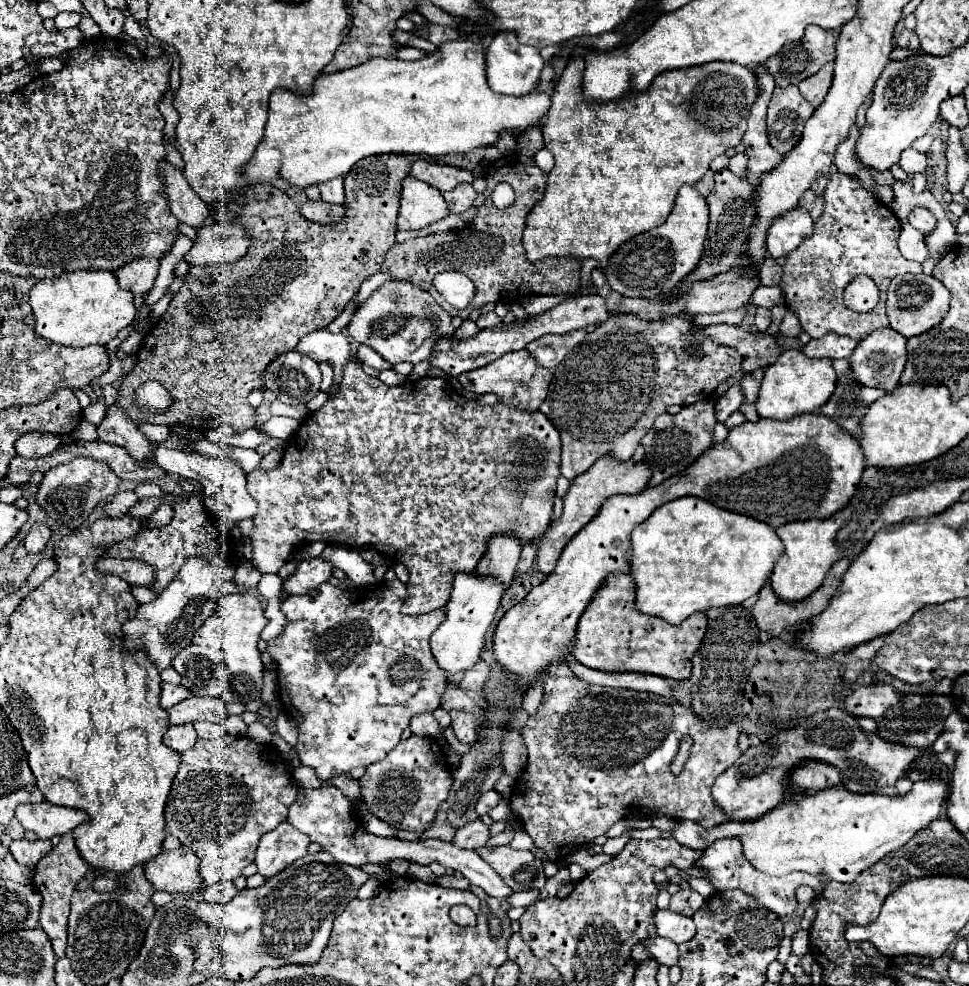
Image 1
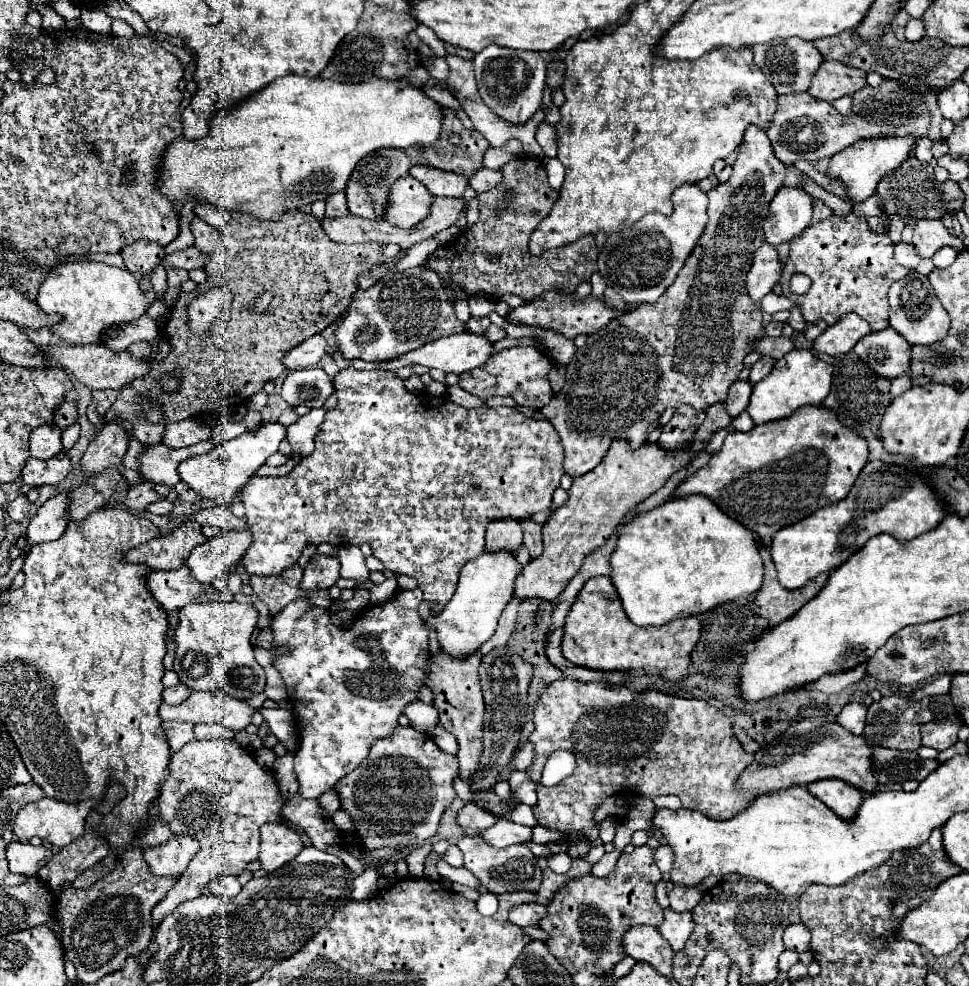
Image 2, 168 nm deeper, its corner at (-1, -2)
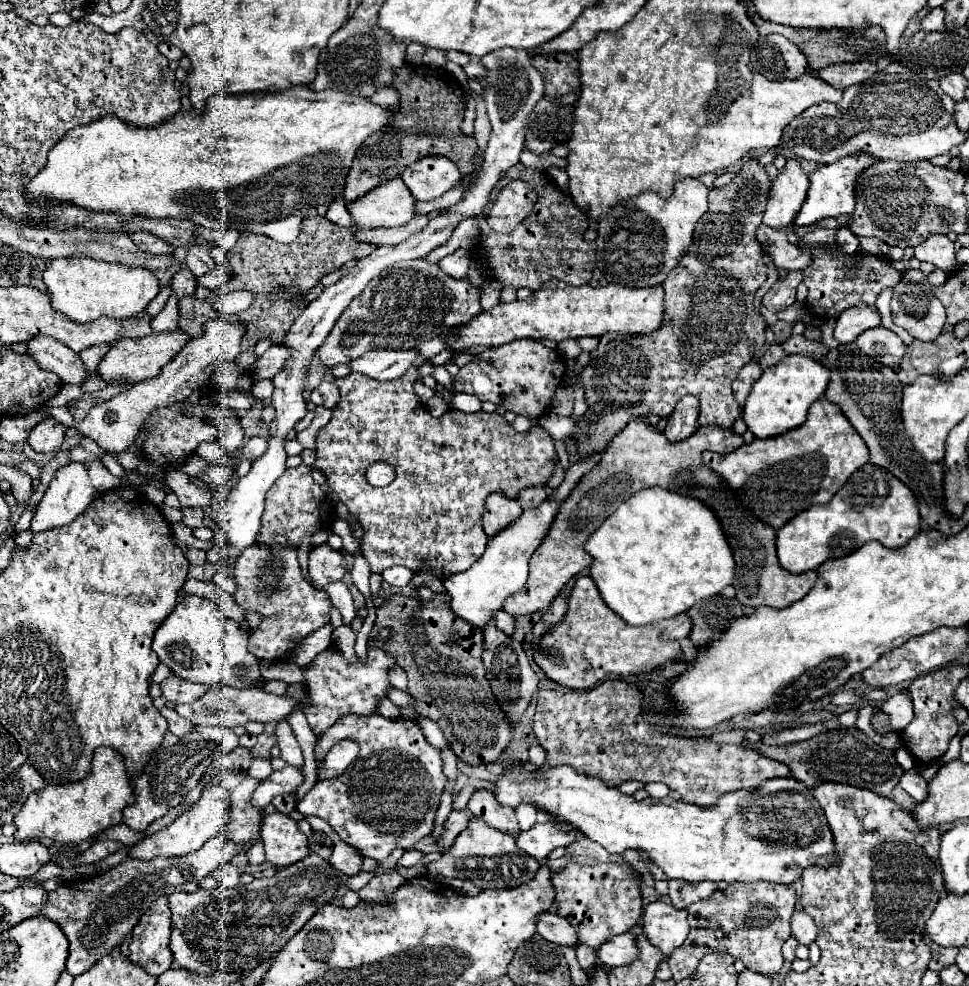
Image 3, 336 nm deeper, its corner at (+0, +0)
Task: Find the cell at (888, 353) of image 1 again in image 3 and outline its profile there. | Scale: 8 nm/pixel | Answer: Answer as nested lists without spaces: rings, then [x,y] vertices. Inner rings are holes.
[[[884,326],[862,332],[856,338],[856,344],[864,354],[868,354],[870,358],[874,358],[890,368],[896,368],[906,352],[906,344],[900,340],[900,336]]]

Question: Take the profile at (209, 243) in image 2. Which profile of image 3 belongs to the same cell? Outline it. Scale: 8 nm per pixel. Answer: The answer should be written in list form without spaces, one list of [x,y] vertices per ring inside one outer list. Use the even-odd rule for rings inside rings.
[[[192,244],[186,254],[186,268],[194,276],[204,276],[210,272],[210,266],[214,266],[214,260],[210,256],[210,248],[204,244]]]

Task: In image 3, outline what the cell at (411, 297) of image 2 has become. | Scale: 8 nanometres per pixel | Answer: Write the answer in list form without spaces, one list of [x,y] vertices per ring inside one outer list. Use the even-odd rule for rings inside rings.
[[[426,260],[394,264],[370,280],[362,296],[342,312],[338,324],[326,338],[326,344],[318,348],[318,358],[326,368],[334,368],[376,348],[412,350],[420,342],[432,340],[458,324],[470,322],[470,318],[482,312],[480,296],[482,290],[468,278],[456,280],[444,274],[438,264]]]

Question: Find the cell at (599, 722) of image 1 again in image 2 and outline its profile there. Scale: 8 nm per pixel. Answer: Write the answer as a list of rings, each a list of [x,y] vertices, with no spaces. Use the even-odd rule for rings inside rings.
[[[565,678],[565,680],[555,680],[555,682],[551,682],[551,684],[547,686],[547,690],[539,696],[539,700],[537,700],[537,704],[535,704],[533,722],[535,722],[535,730],[531,732],[529,742],[535,746],[535,760],[533,760],[533,764],[527,768],[527,774],[529,774],[529,778],[537,784],[537,796],[539,796],[537,804],[533,806],[533,814],[535,814],[537,822],[539,822],[541,826],[549,828],[549,830],[557,830],[557,832],[561,832],[561,834],[581,832],[581,834],[585,834],[587,840],[597,840],[597,838],[599,838],[599,824],[595,822],[595,812],[597,812],[599,804],[601,804],[605,798],[617,796],[617,794],[621,794],[621,792],[625,792],[625,790],[635,790],[635,796],[639,796],[639,798],[649,798],[649,800],[655,800],[655,798],[667,796],[667,794],[675,794],[675,796],[681,800],[683,808],[697,810],[697,812],[705,814],[705,816],[711,818],[711,820],[729,820],[729,818],[737,816],[739,812],[743,812],[743,810],[749,806],[751,796],[749,796],[749,794],[739,794],[739,792],[735,790],[735,780],[737,780],[737,776],[741,774],[741,770],[743,770],[747,764],[751,764],[751,758],[753,758],[753,756],[747,754],[747,752],[743,750],[741,742],[735,738],[731,720],[729,720],[725,714],[721,714],[715,706],[709,706],[705,700],[695,700],[695,698],[693,698],[693,700],[687,700],[687,698],[677,698],[677,696],[669,696],[669,694],[661,694],[661,692],[649,692],[649,690],[647,690],[647,692],[633,692],[633,690],[629,690],[629,688],[625,688],[625,686],[619,686],[619,688],[617,688],[617,686],[607,686],[607,684],[603,684],[603,682],[575,682],[575,680]],[[555,750],[569,750],[569,752],[573,752],[573,756],[577,758],[577,768],[575,768],[575,772],[573,772],[567,780],[563,780],[561,784],[553,786],[553,788],[545,788],[545,786],[539,782],[539,780],[541,780],[541,772],[543,772],[543,766],[545,766],[549,754],[553,754]]]

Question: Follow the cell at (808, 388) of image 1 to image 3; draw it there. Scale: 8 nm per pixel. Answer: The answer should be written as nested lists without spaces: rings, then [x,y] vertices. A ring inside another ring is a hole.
[[[786,356],[774,368],[766,368],[754,382],[744,404],[742,420],[756,438],[772,438],[794,430],[804,424],[810,404],[822,398],[828,380],[830,372],[820,362],[806,356]]]

